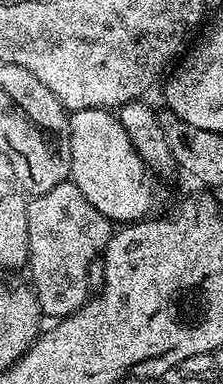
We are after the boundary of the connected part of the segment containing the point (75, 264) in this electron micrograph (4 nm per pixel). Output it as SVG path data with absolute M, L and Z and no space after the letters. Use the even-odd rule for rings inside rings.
M73 181L55 184L51 192L43 192L28 199L27 208L27 236L29 237L29 261L27 263L28 277L31 285L37 293L37 303L42 315L46 319L60 319L80 310L91 297L91 289L88 282L88 266L90 262L98 261L99 255L109 243L109 237L115 233L114 223L109 221Z

